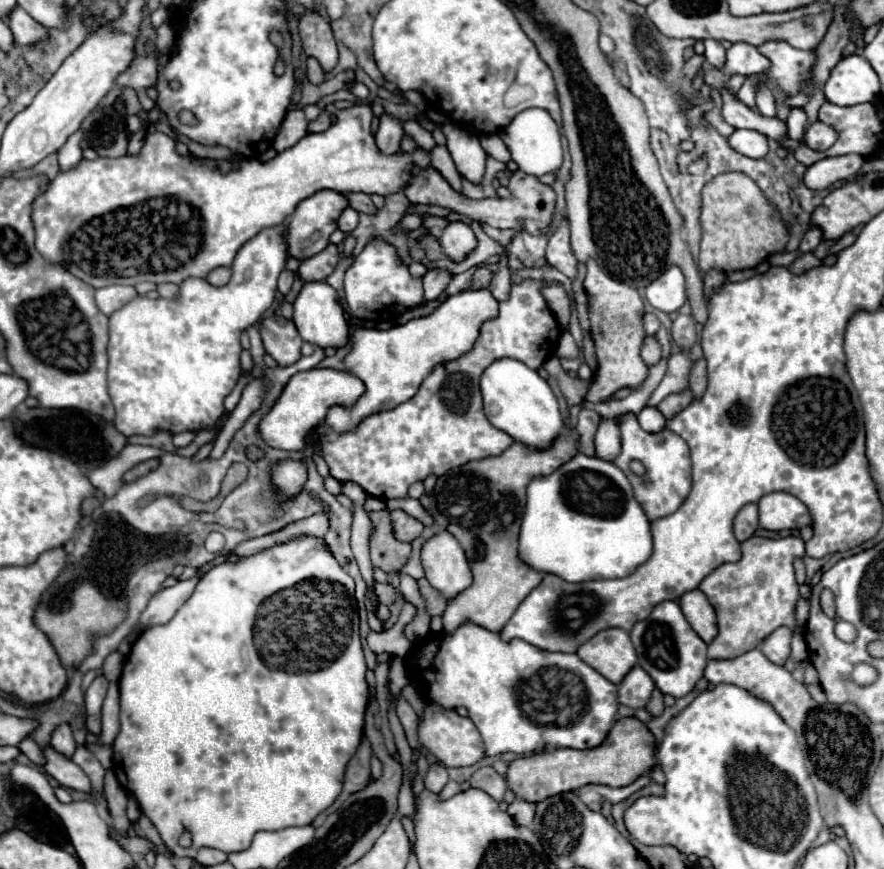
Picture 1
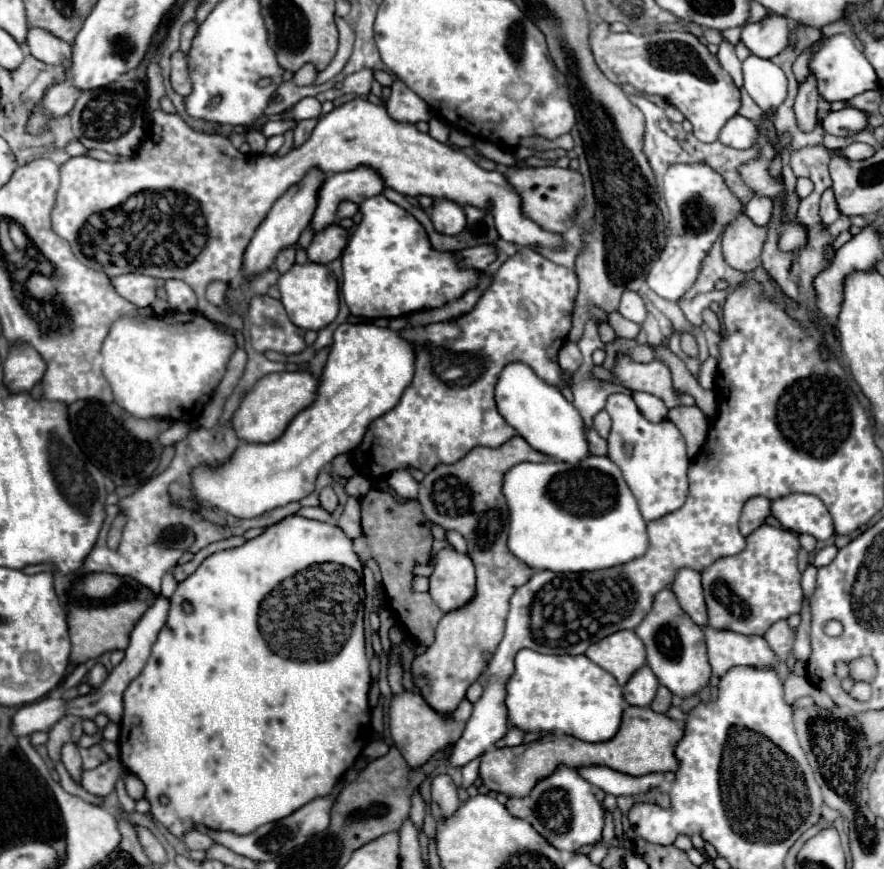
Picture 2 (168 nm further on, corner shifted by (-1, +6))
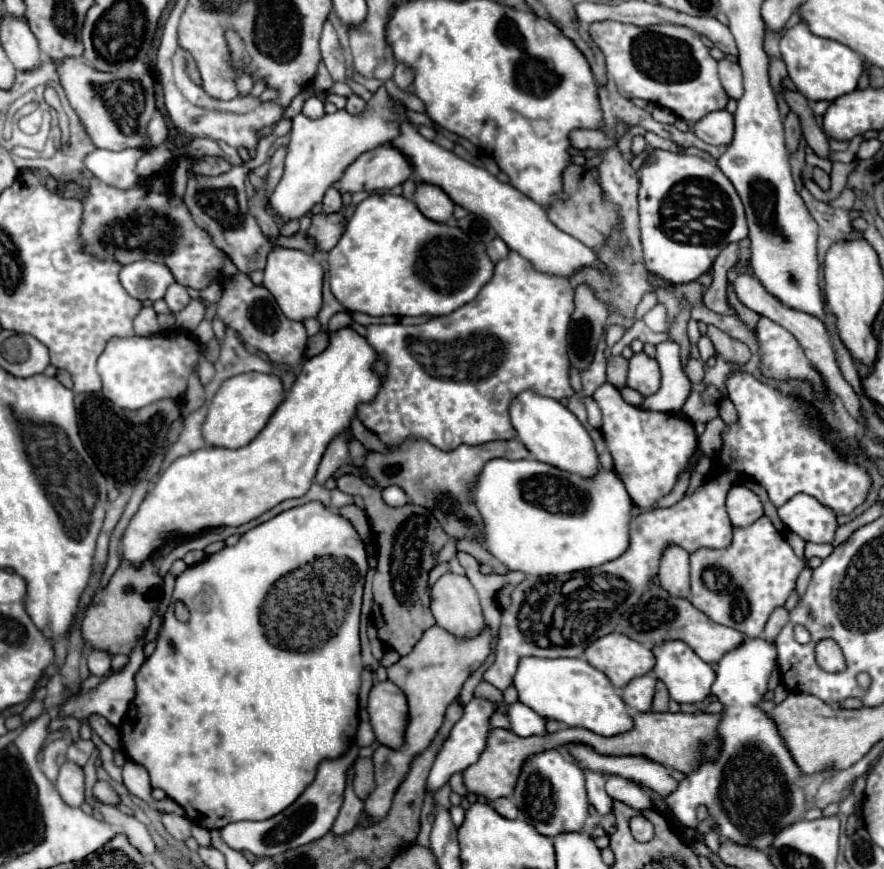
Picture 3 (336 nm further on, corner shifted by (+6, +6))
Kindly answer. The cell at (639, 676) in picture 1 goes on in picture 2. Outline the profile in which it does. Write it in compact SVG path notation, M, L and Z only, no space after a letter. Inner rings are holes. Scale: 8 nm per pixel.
M643 665L639 671L635 671L631 675L631 679L625 683L623 687L623 697L629 705L639 705L639 707L647 707L653 697L655 697L655 691L659 687L659 681L655 677L655 673Z

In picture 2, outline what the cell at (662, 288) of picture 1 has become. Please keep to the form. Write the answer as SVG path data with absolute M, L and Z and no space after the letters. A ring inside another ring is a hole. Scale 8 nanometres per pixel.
M673 165L665 175L663 195L669 209L667 245L647 275L647 285L667 301L679 301L695 283L701 261L717 235L741 213L739 201L725 187L723 179L707 165Z

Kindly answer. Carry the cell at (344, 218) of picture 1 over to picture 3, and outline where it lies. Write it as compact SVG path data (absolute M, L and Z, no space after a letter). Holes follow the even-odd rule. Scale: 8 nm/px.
M330 187L324 195L324 201L322 201L322 209L324 213L336 213L340 211L342 207L342 197L340 197L340 191L336 187Z

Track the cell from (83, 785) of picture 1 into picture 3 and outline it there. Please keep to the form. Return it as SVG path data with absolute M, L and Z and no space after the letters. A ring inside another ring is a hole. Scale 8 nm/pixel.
M98 781L98 783L94 785L94 795L96 795L102 803L108 803L108 805L118 805L118 803L120 803L118 793L116 793L106 781Z

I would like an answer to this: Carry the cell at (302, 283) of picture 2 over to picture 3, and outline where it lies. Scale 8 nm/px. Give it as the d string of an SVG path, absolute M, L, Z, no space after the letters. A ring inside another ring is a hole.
M276 247L268 253L266 259L264 287L274 295L276 303L288 319L304 321L308 317L316 317L322 307L322 275L324 271L320 263L310 253L304 253L300 249Z

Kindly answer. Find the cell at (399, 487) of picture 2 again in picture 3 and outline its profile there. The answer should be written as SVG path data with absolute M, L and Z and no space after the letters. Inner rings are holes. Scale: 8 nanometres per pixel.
M392 485L388 489L382 489L382 499L390 507L400 507L400 505L406 505L408 503L406 493L400 487L396 487L396 485Z

